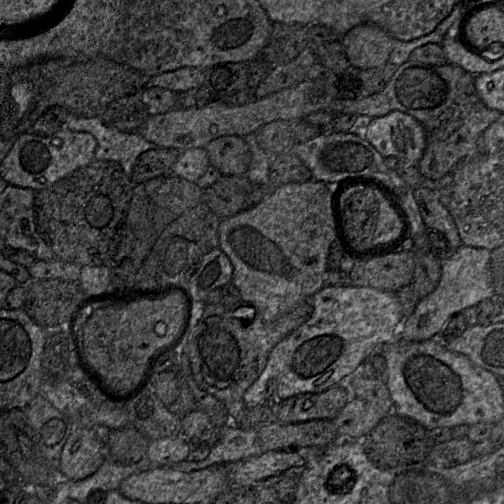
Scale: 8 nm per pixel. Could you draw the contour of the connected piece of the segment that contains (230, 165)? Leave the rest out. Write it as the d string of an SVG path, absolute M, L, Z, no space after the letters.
M222 136L210 141L204 148L210 165L222 176L246 176L252 156L243 137Z

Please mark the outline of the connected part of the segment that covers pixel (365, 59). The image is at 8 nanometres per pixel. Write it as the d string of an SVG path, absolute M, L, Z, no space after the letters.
M360 24L341 37L347 58L352 67L376 68L389 61L394 38L374 24Z

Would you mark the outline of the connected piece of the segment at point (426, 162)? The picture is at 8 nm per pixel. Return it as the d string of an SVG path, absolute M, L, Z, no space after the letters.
M408 60L398 67L382 91L362 99L335 99L329 111L335 116L354 114L376 118L392 111L413 116L421 123L426 134L426 150L417 167L427 182L435 182L463 161L481 156L484 153L483 132L502 115L481 101L476 92L474 77L452 63L434 66Z

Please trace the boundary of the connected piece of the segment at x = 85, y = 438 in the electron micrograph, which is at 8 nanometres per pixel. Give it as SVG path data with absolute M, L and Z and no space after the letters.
M76 424L60 456L59 472L71 481L93 475L107 458L106 428L95 429Z

